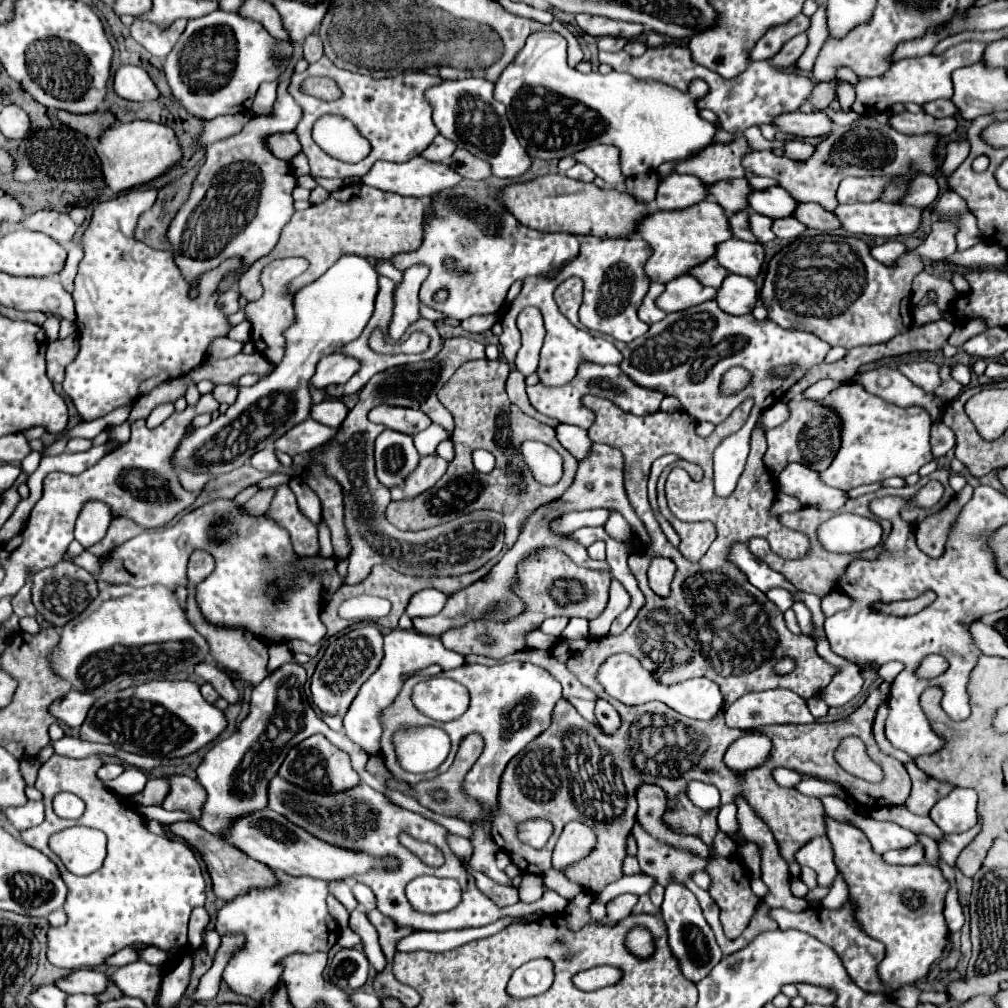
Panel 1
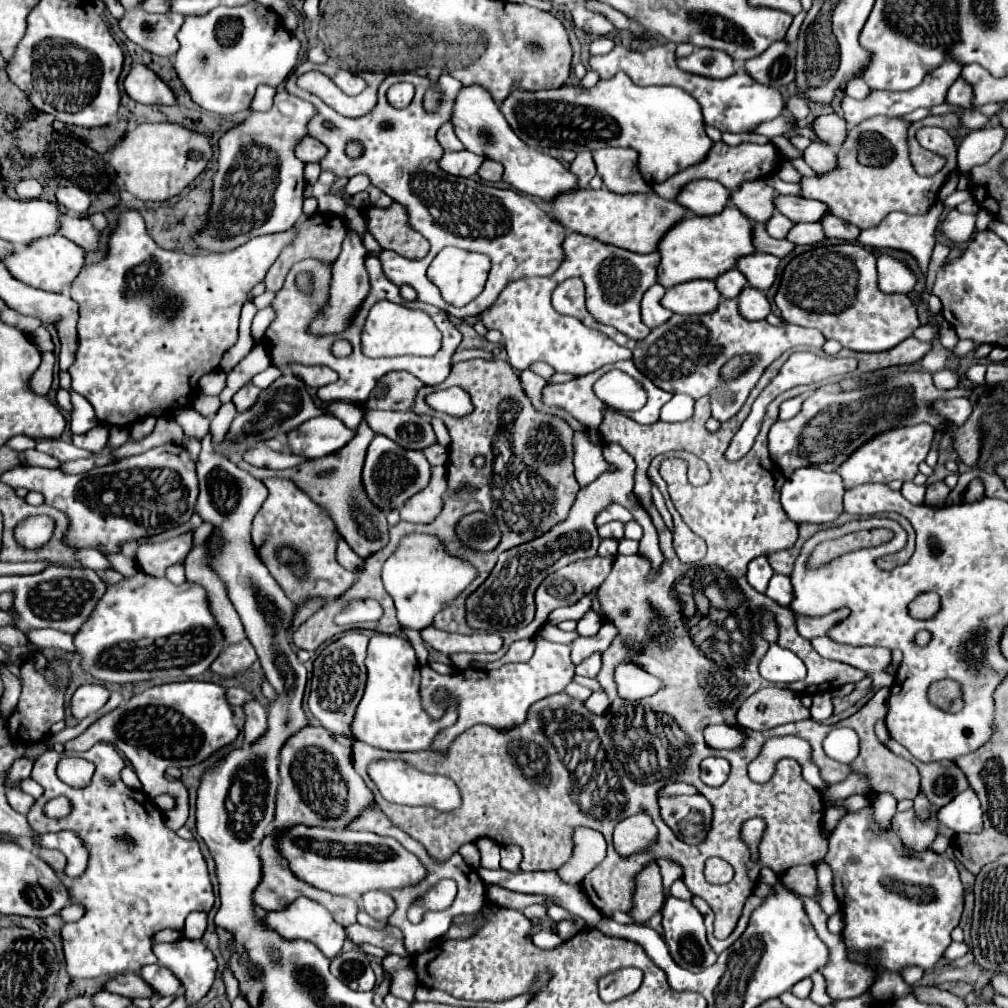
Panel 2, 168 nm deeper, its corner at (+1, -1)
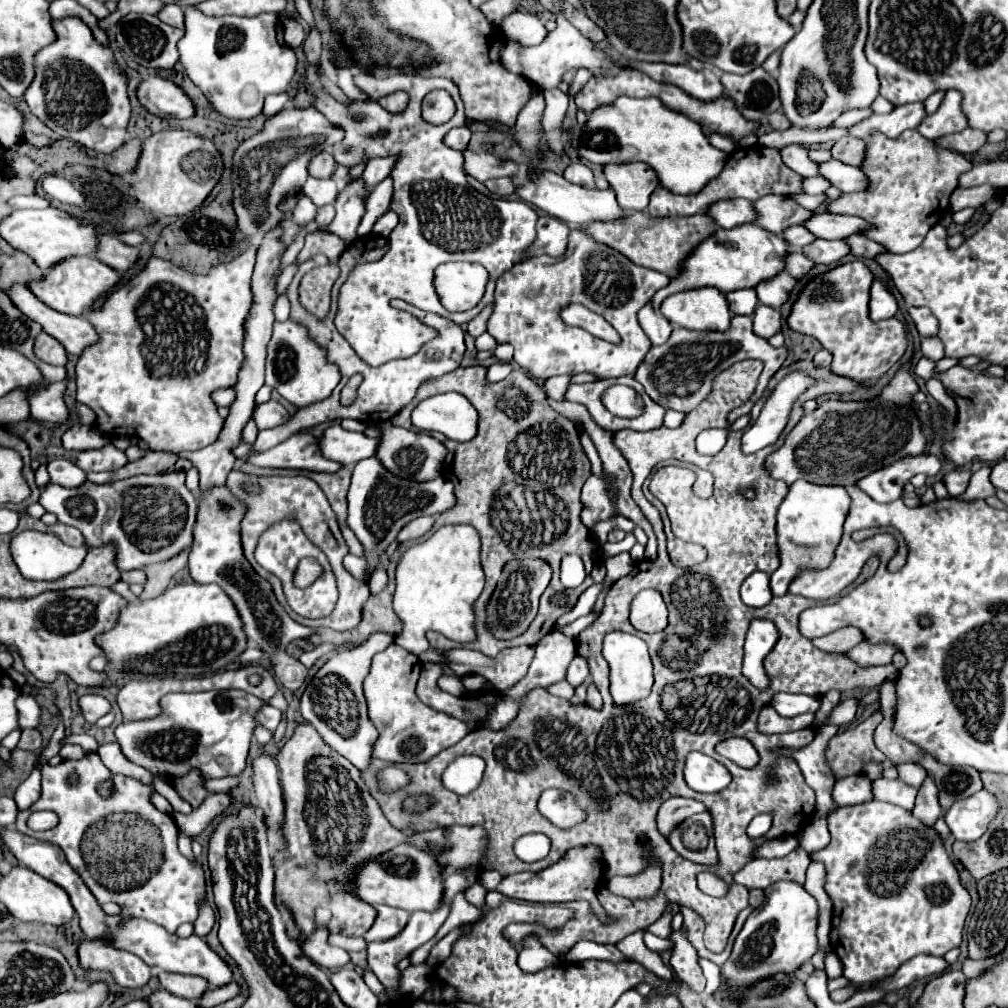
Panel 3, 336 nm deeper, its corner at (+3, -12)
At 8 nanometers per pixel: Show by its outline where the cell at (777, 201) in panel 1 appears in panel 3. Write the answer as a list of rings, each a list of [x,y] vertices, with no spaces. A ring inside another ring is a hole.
[[[816,212],[808,222],[804,222],[804,228],[810,234],[816,234],[816,238],[836,240],[836,238],[848,238],[850,234],[862,232],[868,224],[862,218],[856,216],[844,216],[844,214],[830,214],[830,212]]]

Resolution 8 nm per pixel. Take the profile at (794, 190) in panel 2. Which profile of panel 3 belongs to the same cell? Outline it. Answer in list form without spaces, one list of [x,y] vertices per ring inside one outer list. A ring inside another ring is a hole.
[[[796,194],[796,198],[792,198],[796,204],[800,204],[802,208],[806,210],[816,210],[820,206],[824,206],[826,202],[826,196],[820,194],[820,196],[808,196],[808,194]]]

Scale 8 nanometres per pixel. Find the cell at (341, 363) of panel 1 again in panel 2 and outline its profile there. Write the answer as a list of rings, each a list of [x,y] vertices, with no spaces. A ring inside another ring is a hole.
[[[290,363],[288,365],[290,373],[302,379],[308,387],[324,387],[328,383],[334,383],[338,379],[338,373],[332,371],[330,367],[320,367],[320,365],[302,365],[302,363]]]

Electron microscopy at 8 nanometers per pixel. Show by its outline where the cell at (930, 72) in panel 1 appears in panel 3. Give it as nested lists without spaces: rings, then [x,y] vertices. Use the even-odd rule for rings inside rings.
[[[922,102],[916,104],[904,104],[896,106],[890,114],[880,114],[880,116],[870,116],[854,126],[850,126],[850,134],[856,138],[868,138],[872,130],[880,130],[888,138],[900,136],[908,128],[916,128],[922,120],[926,118],[926,110]]]

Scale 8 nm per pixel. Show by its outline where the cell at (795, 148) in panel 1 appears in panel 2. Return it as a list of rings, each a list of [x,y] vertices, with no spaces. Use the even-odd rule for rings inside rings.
[[[812,143],[804,151],[804,161],[816,171],[816,173],[828,173],[838,167],[836,149],[826,143]]]

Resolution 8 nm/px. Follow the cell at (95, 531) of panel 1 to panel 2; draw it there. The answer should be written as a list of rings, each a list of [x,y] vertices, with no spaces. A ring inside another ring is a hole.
[[[120,553],[120,555],[108,555],[108,559],[112,561],[114,569],[116,569],[116,571],[120,571],[124,577],[130,577],[130,575],[134,575],[134,573],[138,571],[136,563],[134,563],[134,561],[130,561],[128,557],[124,557],[122,553]]]

